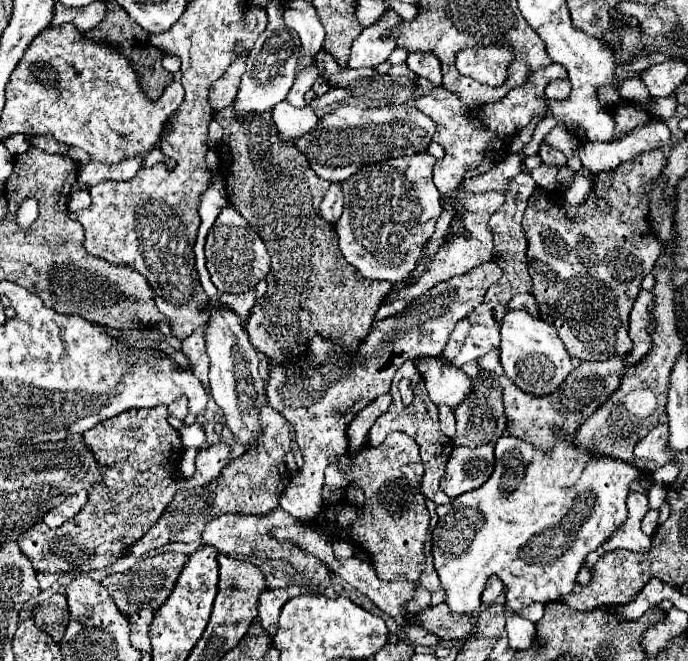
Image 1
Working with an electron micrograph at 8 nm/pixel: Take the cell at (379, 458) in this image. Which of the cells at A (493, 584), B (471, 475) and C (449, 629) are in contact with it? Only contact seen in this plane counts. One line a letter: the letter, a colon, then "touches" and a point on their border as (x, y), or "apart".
A: apart
B: apart
C: touches (420, 611)

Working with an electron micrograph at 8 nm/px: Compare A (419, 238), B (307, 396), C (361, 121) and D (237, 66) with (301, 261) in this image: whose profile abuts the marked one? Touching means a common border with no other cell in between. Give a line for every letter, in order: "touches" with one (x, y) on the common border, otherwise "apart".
A: touches (352, 265)
B: touches (306, 349)
C: touches (309, 164)
D: touches (222, 108)

